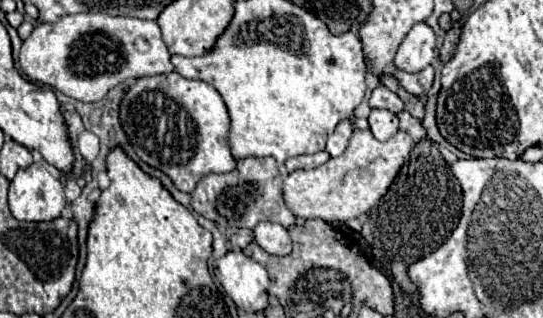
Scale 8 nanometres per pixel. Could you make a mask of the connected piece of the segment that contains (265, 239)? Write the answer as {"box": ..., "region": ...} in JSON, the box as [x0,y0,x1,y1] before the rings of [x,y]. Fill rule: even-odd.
{"box":[253,221,291,257],"region":[[[261,221],[253,229],[253,233],[255,233],[255,243],[263,251],[277,255],[277,257],[285,257],[291,253],[291,239],[283,225],[271,223],[271,221]]]}

